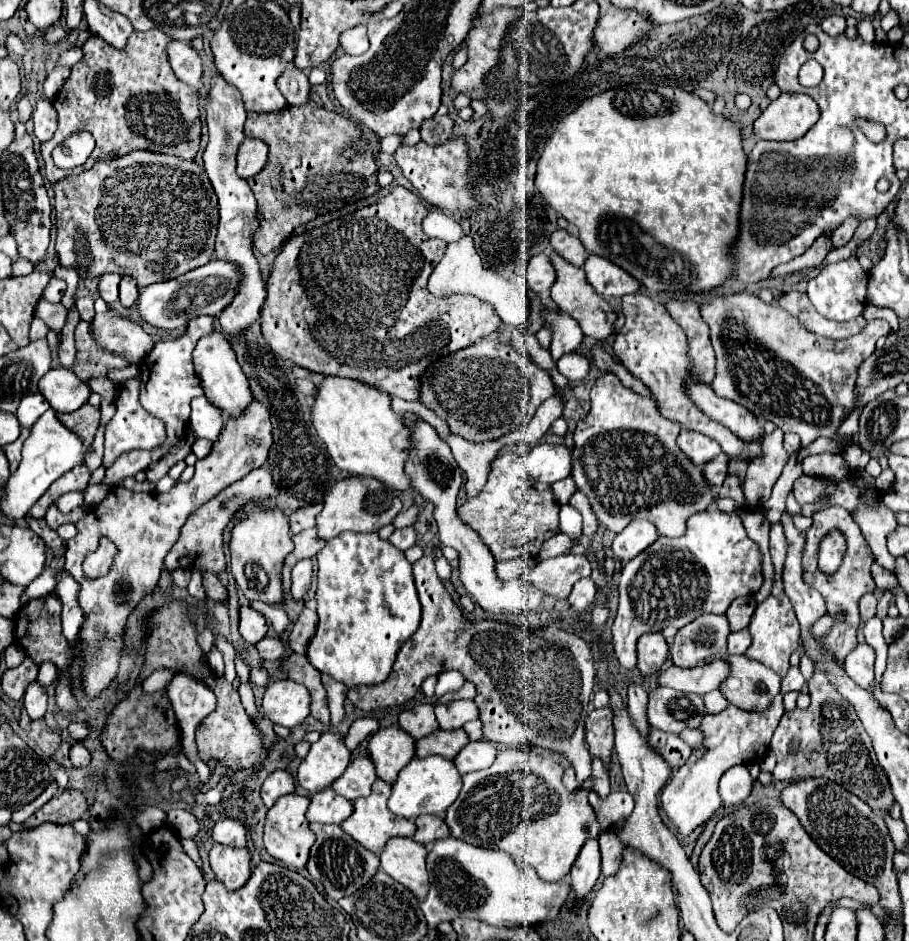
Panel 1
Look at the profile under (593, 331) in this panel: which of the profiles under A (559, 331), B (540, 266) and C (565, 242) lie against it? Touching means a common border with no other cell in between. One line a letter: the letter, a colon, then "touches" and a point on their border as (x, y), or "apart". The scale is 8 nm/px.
A: touches (574, 319)
B: touches (554, 269)
C: touches (566, 259)

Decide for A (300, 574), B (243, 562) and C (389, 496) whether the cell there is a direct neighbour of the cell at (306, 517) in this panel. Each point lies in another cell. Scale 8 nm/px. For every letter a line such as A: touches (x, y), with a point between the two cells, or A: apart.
A: apart
B: touches (289, 525)
C: touches (317, 515)

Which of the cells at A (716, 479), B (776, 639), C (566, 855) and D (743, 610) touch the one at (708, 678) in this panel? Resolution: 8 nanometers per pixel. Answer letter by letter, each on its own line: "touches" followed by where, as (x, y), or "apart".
A: apart
B: apart
C: apart
D: apart

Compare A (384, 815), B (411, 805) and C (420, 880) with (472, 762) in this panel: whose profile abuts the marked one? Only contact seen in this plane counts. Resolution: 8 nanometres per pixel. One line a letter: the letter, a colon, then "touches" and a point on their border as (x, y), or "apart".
A: apart
B: touches (456, 768)
C: apart

